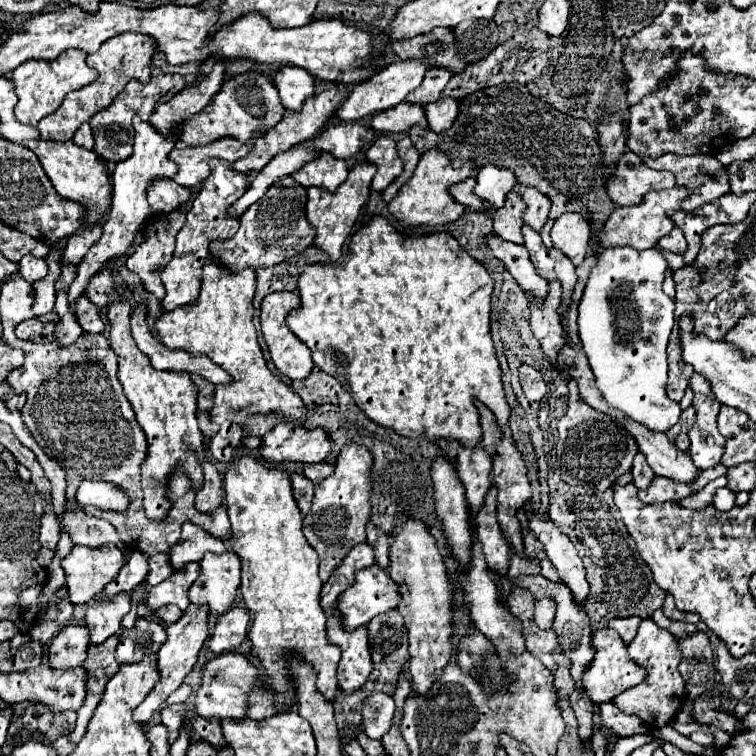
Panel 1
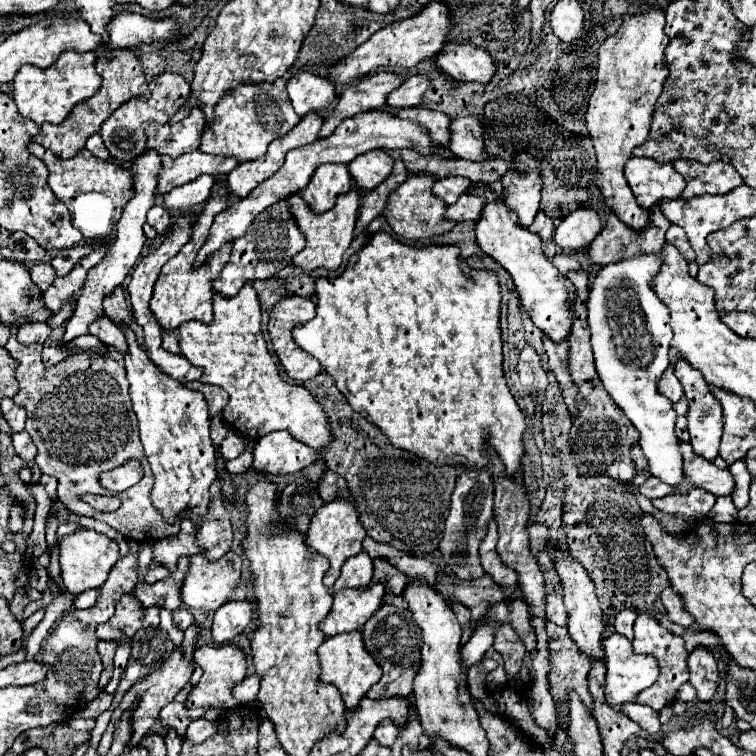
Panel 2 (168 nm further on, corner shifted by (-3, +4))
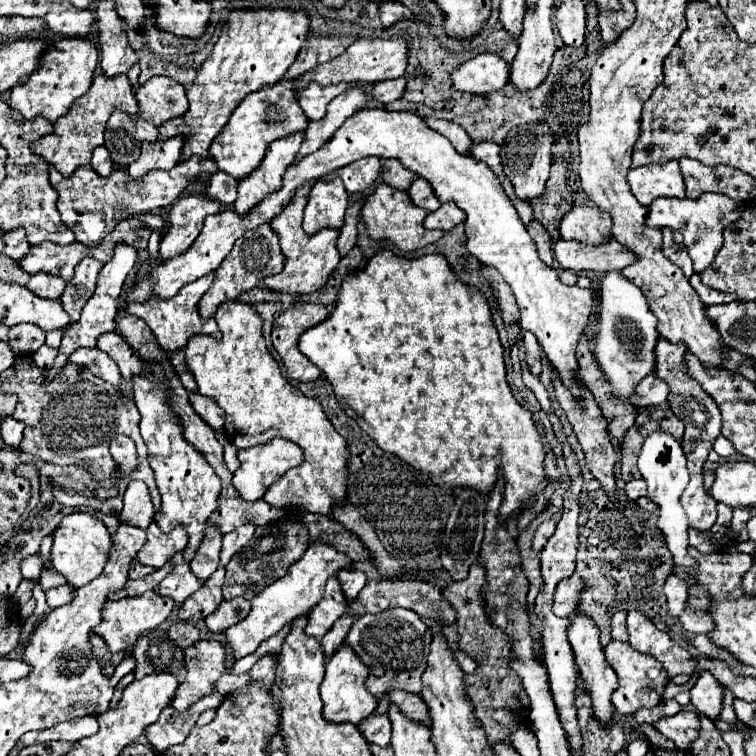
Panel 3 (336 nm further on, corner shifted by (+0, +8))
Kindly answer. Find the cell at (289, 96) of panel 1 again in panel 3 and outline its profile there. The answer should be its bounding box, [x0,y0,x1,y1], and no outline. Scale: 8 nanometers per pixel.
[296,84,350,120]

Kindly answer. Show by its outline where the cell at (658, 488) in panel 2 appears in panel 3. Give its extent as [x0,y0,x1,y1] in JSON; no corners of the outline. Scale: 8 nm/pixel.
[624,478,646,500]

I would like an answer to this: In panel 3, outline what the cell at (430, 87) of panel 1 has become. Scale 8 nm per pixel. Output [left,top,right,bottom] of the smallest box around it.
[372,78,406,104]

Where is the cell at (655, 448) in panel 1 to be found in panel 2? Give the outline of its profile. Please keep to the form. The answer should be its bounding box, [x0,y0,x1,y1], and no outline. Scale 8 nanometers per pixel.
[679,440,735,496]

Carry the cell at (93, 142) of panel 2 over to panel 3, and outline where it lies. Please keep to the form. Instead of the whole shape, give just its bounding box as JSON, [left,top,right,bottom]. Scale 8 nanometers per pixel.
[92,146,112,176]

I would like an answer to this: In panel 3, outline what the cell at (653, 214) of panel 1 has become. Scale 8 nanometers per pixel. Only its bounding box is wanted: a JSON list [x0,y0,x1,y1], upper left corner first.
[554,240,634,272]

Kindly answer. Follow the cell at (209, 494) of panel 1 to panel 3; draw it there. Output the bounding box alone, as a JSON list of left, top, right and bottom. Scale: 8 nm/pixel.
[190,528,222,580]

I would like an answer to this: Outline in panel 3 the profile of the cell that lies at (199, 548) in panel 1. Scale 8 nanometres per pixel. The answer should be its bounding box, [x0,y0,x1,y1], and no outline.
[136,522,188,568]

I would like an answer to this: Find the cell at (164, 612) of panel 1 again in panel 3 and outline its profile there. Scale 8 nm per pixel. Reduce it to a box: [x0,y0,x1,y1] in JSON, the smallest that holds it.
[168,622,200,650]

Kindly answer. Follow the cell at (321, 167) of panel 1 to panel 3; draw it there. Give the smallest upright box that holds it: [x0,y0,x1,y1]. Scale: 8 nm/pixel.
[304,180,348,236]

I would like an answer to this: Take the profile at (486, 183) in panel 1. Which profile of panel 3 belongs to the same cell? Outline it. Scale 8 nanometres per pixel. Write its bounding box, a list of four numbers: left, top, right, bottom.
[424,204,464,230]

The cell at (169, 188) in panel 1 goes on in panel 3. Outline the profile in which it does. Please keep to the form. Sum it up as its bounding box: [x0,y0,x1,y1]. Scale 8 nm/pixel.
[206,172,238,206]

